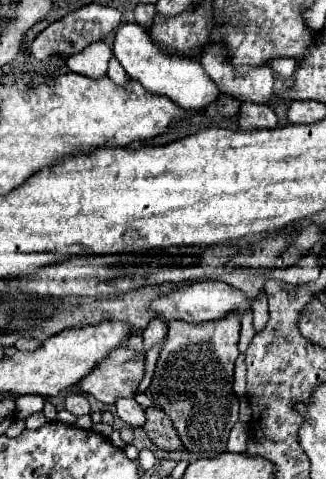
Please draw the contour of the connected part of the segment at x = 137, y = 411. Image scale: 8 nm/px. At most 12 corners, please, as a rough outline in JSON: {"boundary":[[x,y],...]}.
{"boundary":[[136,399],[116,401],[116,415],[134,429],[144,427]]}

